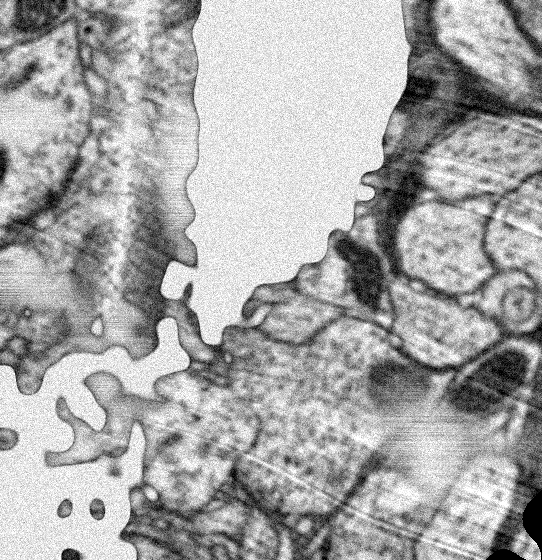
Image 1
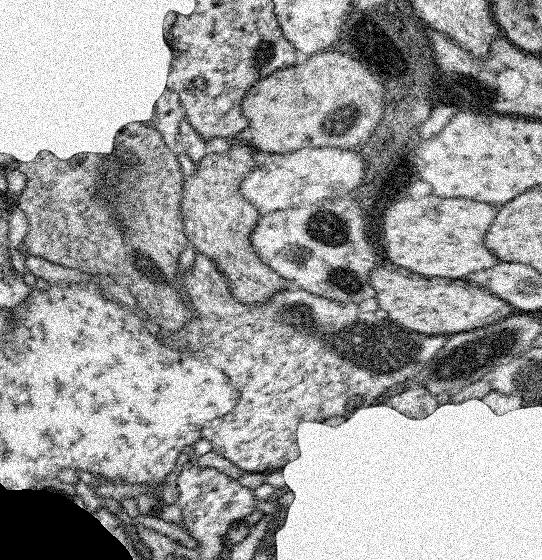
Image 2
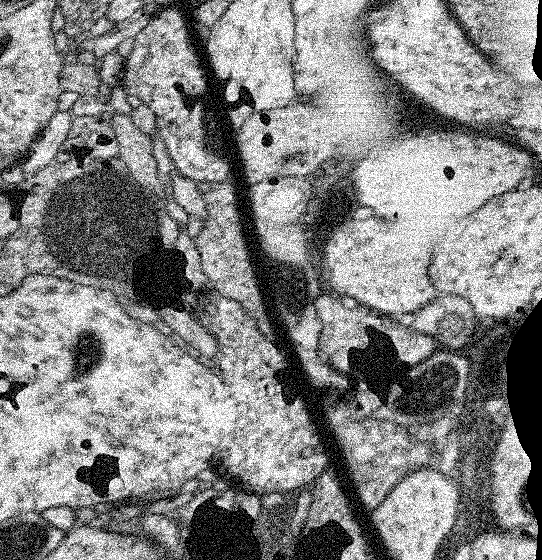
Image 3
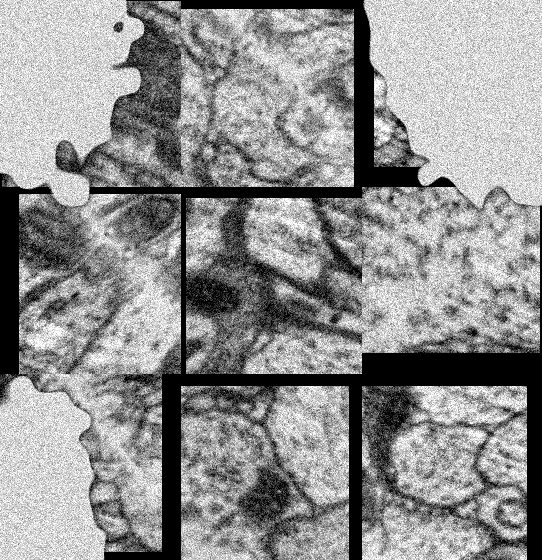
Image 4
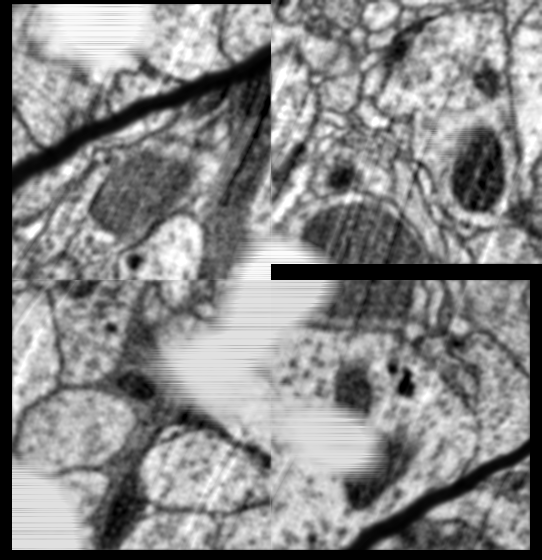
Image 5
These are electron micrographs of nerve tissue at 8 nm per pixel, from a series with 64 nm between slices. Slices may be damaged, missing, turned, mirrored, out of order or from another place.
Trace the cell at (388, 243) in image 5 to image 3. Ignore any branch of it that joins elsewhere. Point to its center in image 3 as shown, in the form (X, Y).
(89, 222)

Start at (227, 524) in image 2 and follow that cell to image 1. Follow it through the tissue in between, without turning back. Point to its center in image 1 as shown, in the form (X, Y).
(261, 544)

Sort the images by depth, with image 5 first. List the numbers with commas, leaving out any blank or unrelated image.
5, 3, 1, 4, 2

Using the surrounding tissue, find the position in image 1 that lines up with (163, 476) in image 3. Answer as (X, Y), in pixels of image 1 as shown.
(196, 484)

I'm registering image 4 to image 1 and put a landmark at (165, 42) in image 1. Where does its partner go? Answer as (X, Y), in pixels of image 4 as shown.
(146, 418)

